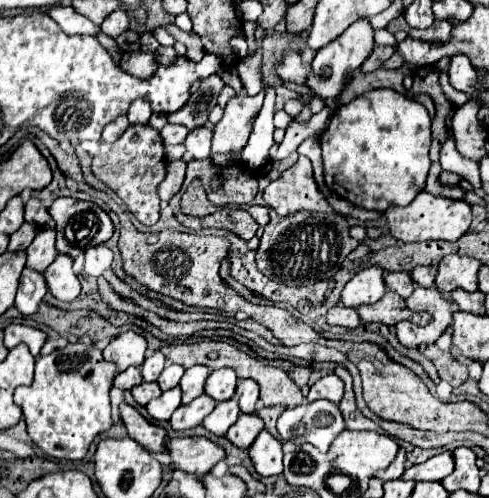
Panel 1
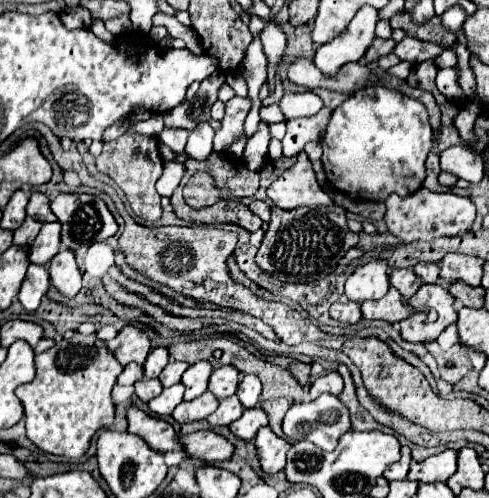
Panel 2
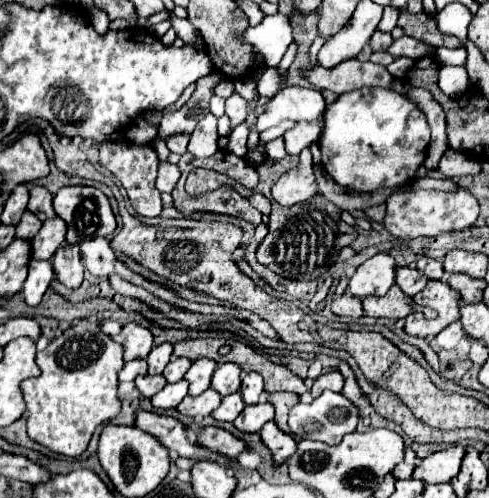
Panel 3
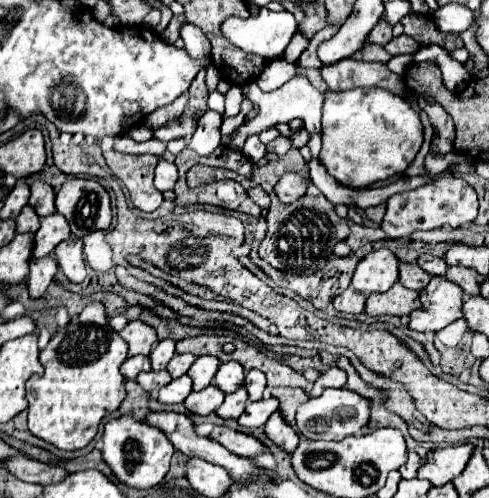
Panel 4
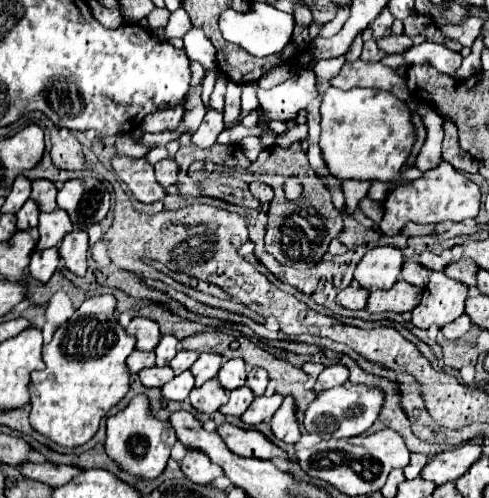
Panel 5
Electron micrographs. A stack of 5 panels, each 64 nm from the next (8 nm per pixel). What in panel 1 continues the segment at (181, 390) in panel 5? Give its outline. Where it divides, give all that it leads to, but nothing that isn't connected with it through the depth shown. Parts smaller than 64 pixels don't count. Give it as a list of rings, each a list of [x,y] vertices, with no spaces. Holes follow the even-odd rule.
[[[180,386],[172,388],[172,390],[166,390],[162,396],[154,398],[154,400],[146,406],[148,414],[150,414],[156,422],[166,422],[166,420],[170,420],[172,412],[180,406],[180,394],[182,394],[182,392],[180,392]]]

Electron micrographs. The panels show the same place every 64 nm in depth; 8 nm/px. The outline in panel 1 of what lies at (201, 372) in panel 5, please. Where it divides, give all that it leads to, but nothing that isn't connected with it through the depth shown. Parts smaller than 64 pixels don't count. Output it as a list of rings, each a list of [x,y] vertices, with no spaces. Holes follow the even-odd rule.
[[[196,366],[196,368],[188,368],[180,380],[180,388],[182,388],[182,404],[192,402],[194,398],[198,398],[204,392],[204,382],[210,374],[210,368],[204,366]]]

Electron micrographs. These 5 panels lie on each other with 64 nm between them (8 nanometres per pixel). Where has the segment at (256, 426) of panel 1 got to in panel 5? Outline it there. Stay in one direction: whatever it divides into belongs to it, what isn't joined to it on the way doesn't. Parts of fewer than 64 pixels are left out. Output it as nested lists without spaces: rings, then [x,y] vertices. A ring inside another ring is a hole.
[[[280,394],[254,398],[254,402],[250,404],[250,408],[242,414],[242,422],[244,422],[246,426],[256,426],[256,424],[260,424],[260,422],[268,422],[268,420],[274,416],[276,408],[280,408],[282,400],[284,400],[284,398],[282,398]]]

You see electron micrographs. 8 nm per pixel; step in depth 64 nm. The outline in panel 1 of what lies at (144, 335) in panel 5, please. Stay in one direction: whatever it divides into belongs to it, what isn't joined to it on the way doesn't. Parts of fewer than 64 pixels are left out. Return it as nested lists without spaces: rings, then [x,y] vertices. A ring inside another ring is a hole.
[[[124,332],[110,340],[110,344],[104,348],[104,360],[116,364],[118,372],[124,372],[130,366],[140,366],[144,362],[146,352],[146,340],[138,336],[136,332]]]

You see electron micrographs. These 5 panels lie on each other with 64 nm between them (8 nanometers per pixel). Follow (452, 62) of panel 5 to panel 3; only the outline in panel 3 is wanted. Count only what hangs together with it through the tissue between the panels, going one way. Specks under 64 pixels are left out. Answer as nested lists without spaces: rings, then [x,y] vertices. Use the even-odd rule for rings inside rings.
[[[442,66],[438,76],[440,90],[450,98],[460,98],[468,88],[468,76],[464,66]]]

